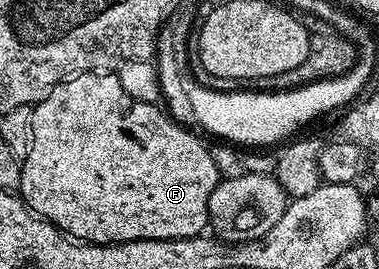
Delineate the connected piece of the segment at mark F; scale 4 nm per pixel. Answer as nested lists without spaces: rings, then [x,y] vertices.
[[[96,71],[93,73],[76,73],[68,77],[45,99],[33,108],[33,143],[27,156],[22,158],[23,174],[18,192],[27,203],[27,208],[37,217],[50,221],[58,229],[74,237],[76,241],[89,241],[92,245],[114,245],[121,241],[140,241],[141,239],[185,239],[197,237],[208,228],[209,197],[219,186],[221,174],[215,165],[215,160],[208,146],[203,146],[190,128],[184,127],[174,117],[168,115],[158,104],[141,103],[121,87],[118,76],[111,71]]]

